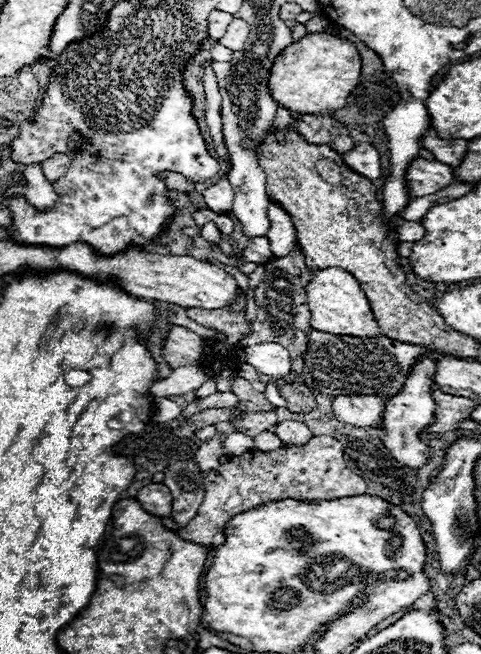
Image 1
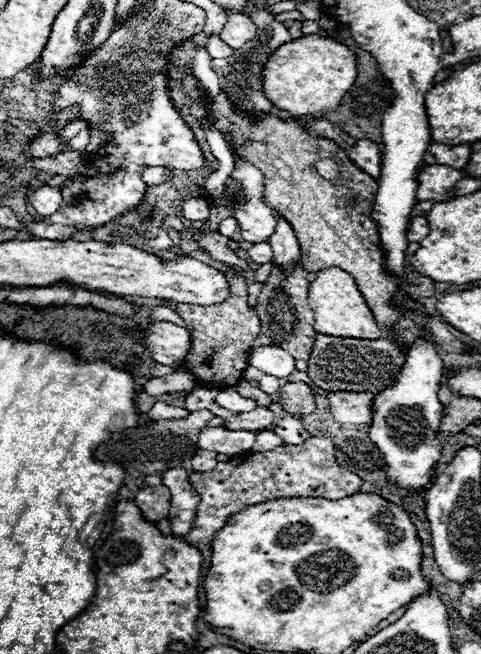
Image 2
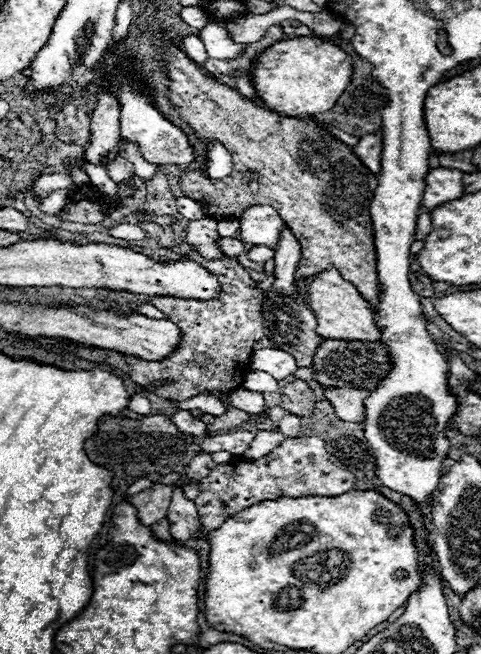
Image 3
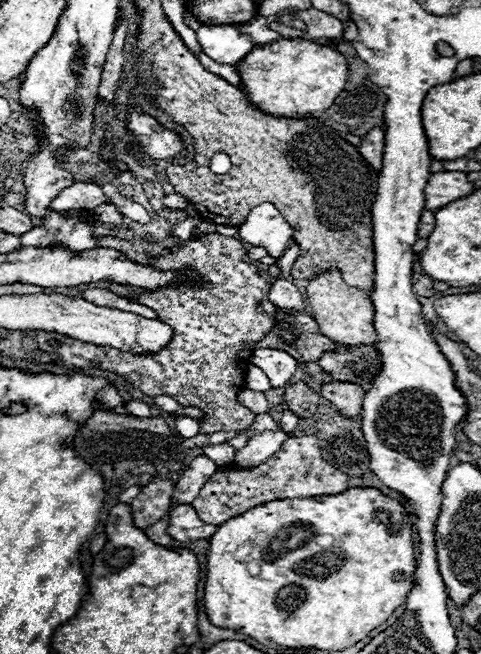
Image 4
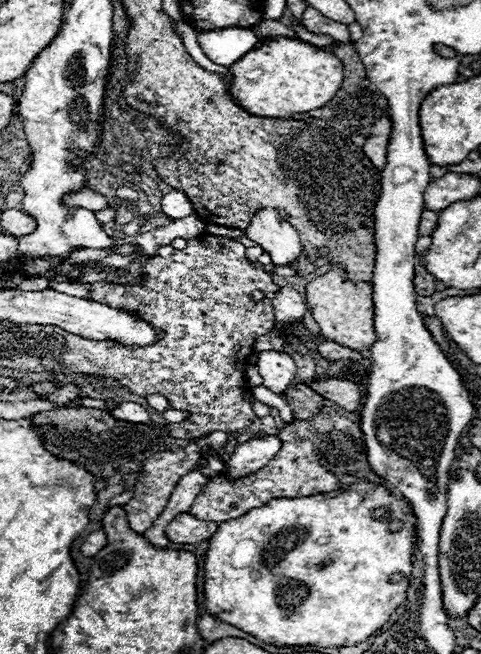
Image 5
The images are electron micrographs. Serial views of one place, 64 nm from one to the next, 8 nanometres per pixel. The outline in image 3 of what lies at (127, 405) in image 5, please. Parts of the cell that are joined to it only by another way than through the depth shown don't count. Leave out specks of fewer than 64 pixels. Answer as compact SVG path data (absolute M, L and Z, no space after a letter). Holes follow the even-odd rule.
M134 394L134 396L130 398L130 402L128 402L128 408L130 408L132 412L140 414L140 416L148 416L152 406L150 406L150 402L148 402L144 396L138 396L138 394Z

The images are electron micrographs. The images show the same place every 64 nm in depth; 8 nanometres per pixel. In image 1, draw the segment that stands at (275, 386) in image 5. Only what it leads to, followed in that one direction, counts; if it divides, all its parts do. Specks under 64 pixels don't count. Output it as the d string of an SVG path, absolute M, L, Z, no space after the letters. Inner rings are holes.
M276 342L248 346L244 352L246 352L246 362L254 366L260 374L284 378L292 372L292 358L288 350Z

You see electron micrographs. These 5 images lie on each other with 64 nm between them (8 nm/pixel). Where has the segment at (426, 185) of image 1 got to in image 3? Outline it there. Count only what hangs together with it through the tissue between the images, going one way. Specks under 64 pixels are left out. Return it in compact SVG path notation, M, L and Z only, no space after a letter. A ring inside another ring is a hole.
M434 168L426 176L426 188L422 206L426 210L432 210L440 204L446 204L450 200L456 200L464 196L464 172L460 170L448 170L448 168Z

